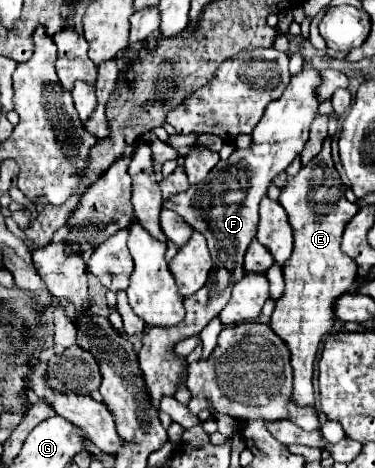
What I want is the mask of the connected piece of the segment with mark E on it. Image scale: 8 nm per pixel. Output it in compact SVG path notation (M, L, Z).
M315 157L311 163L319 167L303 167L299 175L289 179L285 189L280 191L279 203L287 211L295 245L291 259L281 267L285 291L275 303L269 323L269 327L289 347L293 363L293 403L301 407L315 405L311 385L313 363L323 335L327 335L337 321L335 301L341 295L347 295L351 289L353 293L357 291L357 265L341 251L341 235L349 219L359 211L359 205L347 201L345 185L333 167L333 159L329 159L329 163L317 163Z

